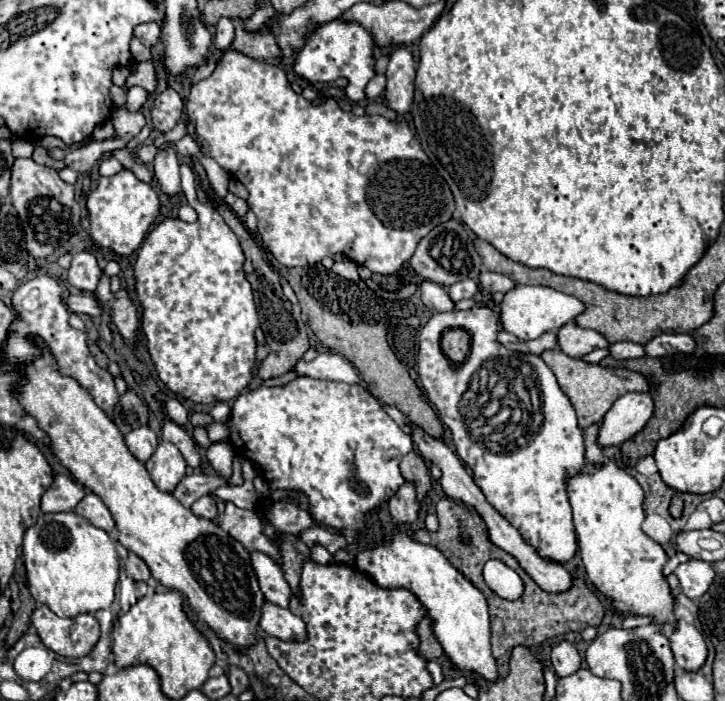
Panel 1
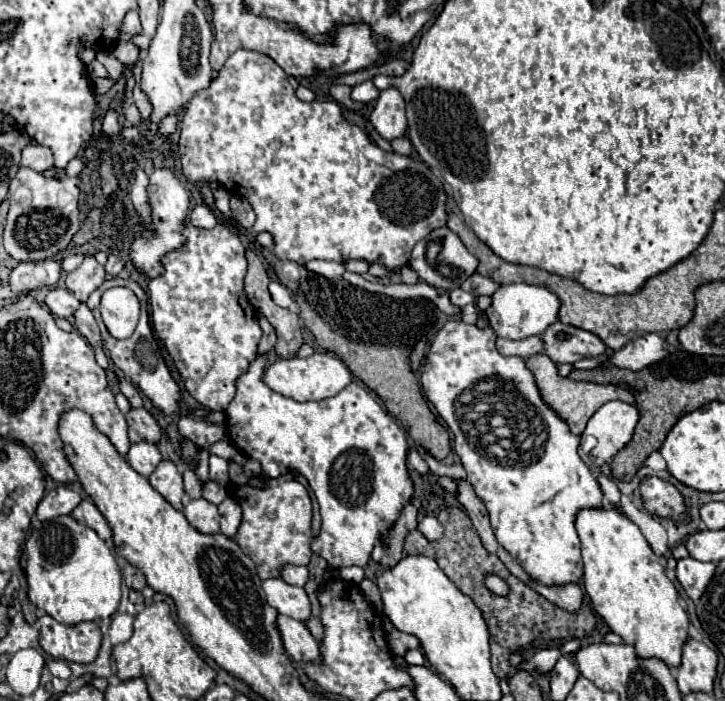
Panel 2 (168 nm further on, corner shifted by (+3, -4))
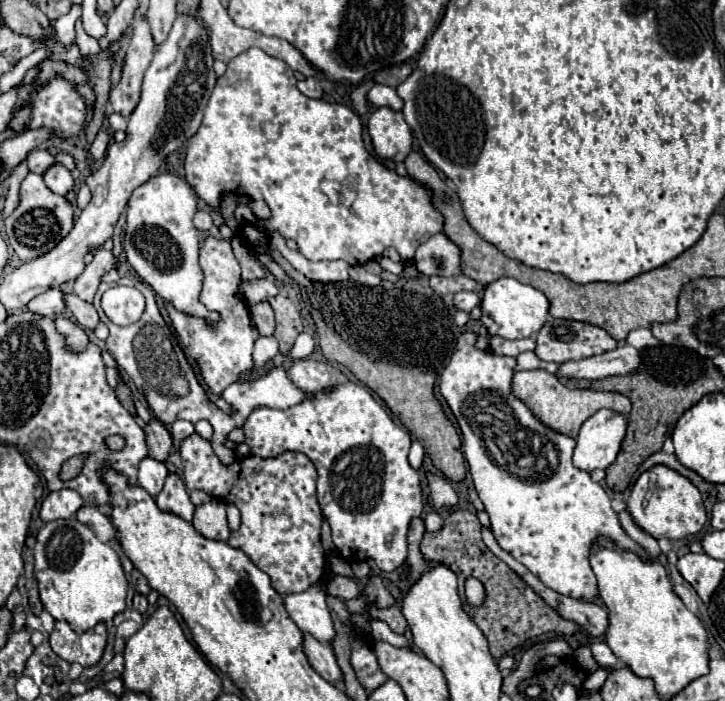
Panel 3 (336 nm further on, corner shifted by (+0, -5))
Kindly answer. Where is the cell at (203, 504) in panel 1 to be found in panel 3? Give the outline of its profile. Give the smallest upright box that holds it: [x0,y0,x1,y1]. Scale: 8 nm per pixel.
[192,498,230,542]

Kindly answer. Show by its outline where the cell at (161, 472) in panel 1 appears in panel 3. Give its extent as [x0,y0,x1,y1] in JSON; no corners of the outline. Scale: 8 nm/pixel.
[156,474,194,522]

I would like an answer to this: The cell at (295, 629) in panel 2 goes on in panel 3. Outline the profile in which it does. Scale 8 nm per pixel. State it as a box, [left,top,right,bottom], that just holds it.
[304,634,344,684]

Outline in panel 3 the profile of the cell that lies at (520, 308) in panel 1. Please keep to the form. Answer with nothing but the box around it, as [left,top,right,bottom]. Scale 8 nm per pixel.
[480,278,550,340]

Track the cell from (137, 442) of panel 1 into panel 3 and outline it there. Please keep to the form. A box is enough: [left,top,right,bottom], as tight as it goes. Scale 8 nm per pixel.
[138,456,168,496]

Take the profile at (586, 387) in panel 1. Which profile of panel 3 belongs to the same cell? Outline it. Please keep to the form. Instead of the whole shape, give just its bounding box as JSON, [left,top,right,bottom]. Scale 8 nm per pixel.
[512,370,632,438]

